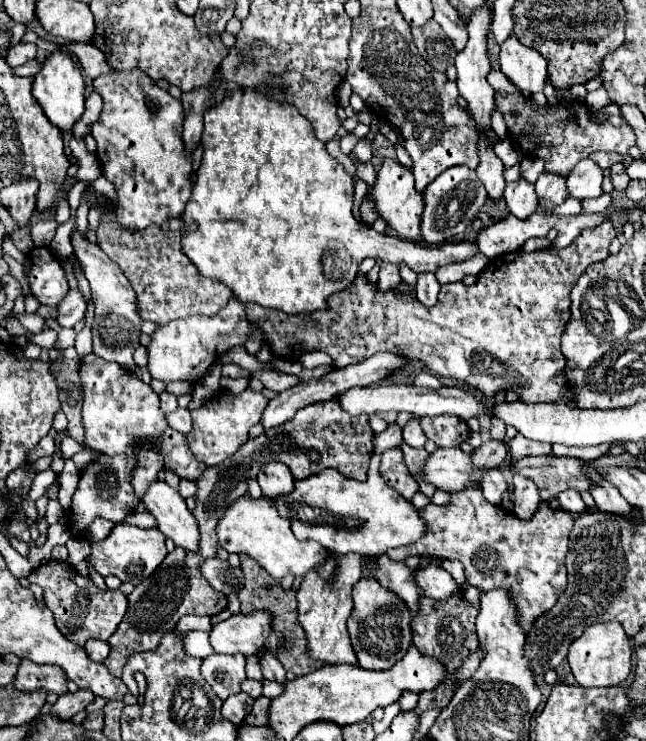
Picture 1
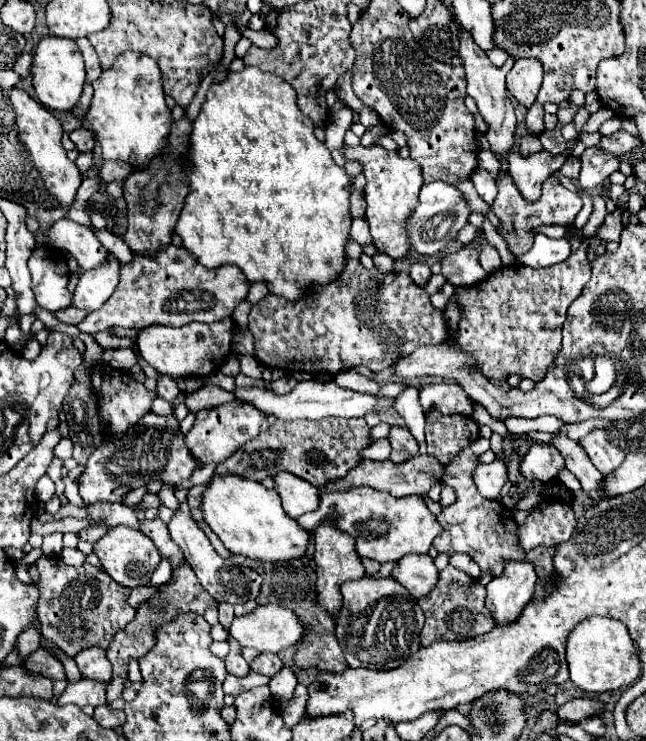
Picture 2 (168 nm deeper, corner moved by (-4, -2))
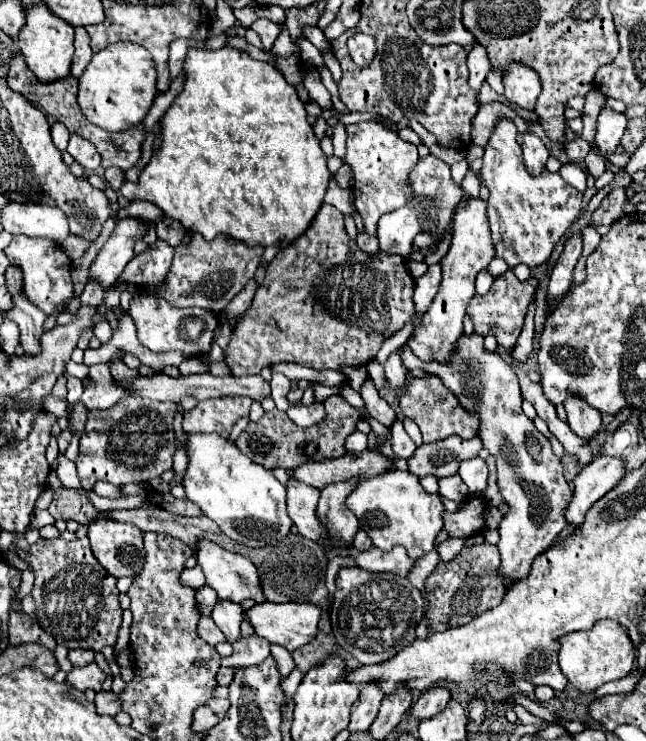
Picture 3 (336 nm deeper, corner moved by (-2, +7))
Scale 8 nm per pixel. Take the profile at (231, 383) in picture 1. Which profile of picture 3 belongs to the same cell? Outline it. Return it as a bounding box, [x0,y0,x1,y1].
[181,358,209,376]

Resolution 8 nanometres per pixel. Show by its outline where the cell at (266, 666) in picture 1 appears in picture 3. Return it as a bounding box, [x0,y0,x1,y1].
[221,636,269,666]

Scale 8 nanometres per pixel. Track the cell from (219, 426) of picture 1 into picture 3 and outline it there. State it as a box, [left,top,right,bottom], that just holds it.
[183,396,253,438]

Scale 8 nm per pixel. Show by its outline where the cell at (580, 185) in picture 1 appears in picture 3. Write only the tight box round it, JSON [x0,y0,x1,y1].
[593,110,627,158]

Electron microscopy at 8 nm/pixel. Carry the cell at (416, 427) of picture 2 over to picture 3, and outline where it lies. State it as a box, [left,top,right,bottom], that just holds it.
[385,352,409,390]

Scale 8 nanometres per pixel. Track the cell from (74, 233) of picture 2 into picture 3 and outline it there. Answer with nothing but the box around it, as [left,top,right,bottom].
[1,202,71,244]

